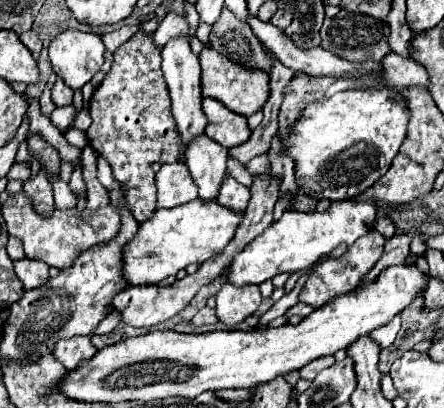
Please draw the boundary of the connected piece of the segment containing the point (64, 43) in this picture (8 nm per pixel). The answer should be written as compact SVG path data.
M62 30L48 46L54 72L76 90L82 88L104 64L104 42L98 34Z

